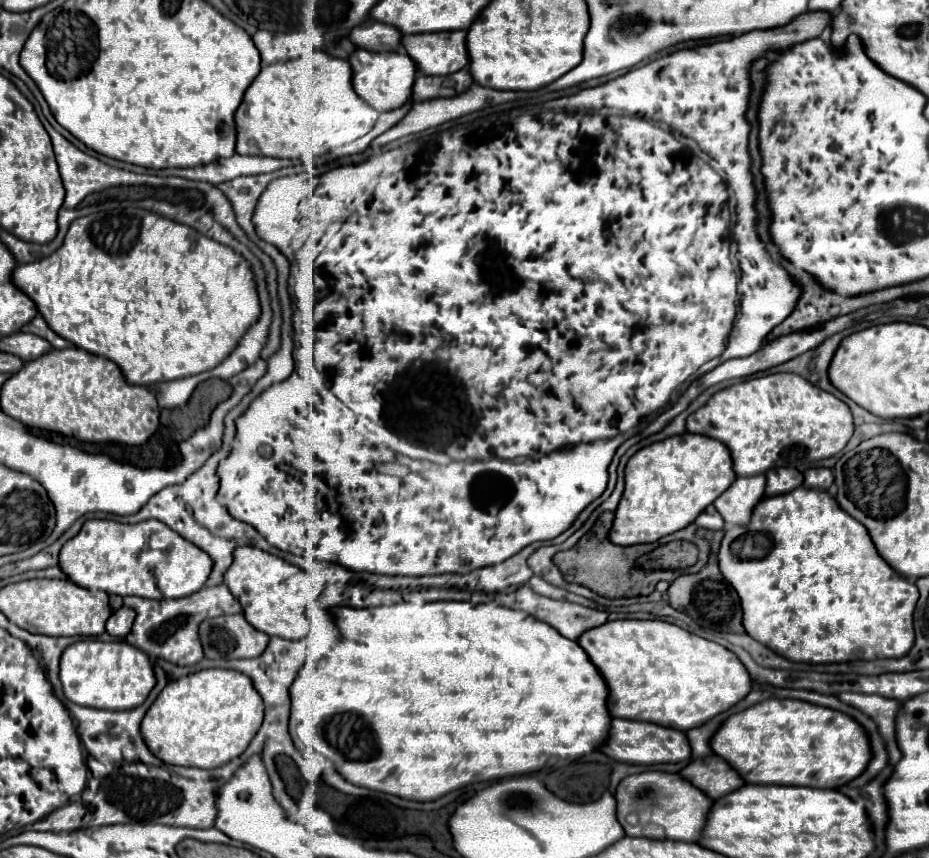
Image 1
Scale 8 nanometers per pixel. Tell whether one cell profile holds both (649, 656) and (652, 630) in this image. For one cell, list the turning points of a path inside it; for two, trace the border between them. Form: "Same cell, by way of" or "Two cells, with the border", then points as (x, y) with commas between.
Same cell, by way of (653, 644)

